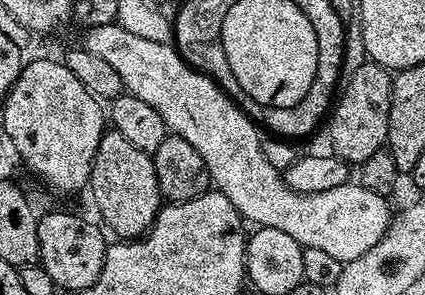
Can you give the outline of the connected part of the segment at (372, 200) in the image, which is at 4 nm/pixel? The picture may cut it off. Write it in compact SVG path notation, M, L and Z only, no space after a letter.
M117 22L99 23L97 27L87 34L85 48L96 54L96 58L104 58L104 62L108 62L108 66L112 66L116 74L120 74L123 89L129 95L140 98L140 102L148 102L148 106L152 106L152 110L156 110L156 114L164 118L167 129L173 135L196 146L196 154L204 158L211 185L222 192L224 198L232 202L232 206L236 206L243 221L250 223L251 220L251 225L259 228L284 230L284 234L292 234L292 238L296 238L296 242L303 248L324 250L332 258L343 262L360 258L360 254L372 250L372 246L376 246L376 242L384 238L392 223L392 211L390 212L390 204L383 193L368 190L360 182L332 186L332 190L316 194L292 190L286 184L283 173L265 160L262 149L264 140L262 136L258 137L259 125L231 100L230 95L216 81L190 67L173 43L161 44L139 38L137 34L121 28Z

